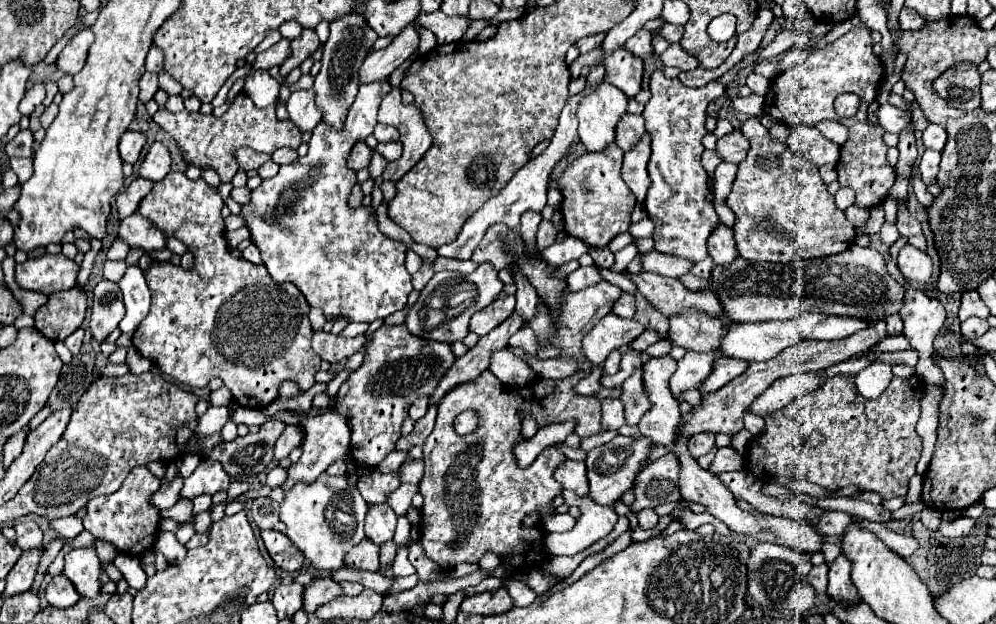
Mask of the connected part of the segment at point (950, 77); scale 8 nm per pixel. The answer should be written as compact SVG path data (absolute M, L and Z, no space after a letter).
M960 63L946 69L934 81L934 91L952 107L972 111L980 107L980 73L972 63Z

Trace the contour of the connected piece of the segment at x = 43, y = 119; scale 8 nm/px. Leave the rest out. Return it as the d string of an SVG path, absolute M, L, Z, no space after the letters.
M56 103L48 105L48 107L44 109L44 113L40 115L40 123L42 123L42 127L48 129L48 127L52 125L52 121L56 119L56 115L58 115L58 105L56 105Z

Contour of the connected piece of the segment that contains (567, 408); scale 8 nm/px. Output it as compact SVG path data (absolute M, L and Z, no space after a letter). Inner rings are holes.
M600 281L588 289L566 293L562 301L564 305L556 321L556 335L548 345L560 347L564 357L578 357L582 361L582 373L562 381L538 379L516 391L504 387L492 373L484 371L480 379L452 389L440 401L436 425L424 443L424 477L420 481L420 493L424 495L422 545L426 555L438 567L450 571L462 561L476 563L486 551L494 551L502 557L512 571L528 571L530 567L536 567L538 561L546 559L544 539L548 531L542 525L522 529L522 519L534 509L540 509L540 515L554 513L550 501L560 495L562 485L554 479L552 471L558 463L566 461L566 457L556 447L546 447L528 469L518 469L512 447L522 439L520 423L526 415L534 417L540 427L576 419L576 435L580 439L600 431L600 401L596 397L576 395L572 387L586 377L592 367L580 351L582 337L612 311L612 305L620 295L620 287ZM466 409L476 409L480 413L480 427L462 437L454 433L452 421ZM450 543L458 543L460 547L446 547Z

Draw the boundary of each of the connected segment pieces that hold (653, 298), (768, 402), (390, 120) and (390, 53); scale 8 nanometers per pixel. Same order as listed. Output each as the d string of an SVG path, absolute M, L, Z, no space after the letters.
M640 271L638 275L628 273L628 277L638 287L638 291L666 317L682 313L686 309L700 309L712 317L722 315L722 305L712 289L704 293L692 293L684 289L684 285L678 279L662 277L648 271Z
M818 371L798 373L798 375L788 375L788 377L776 379L760 397L756 397L756 401L748 409L750 409L750 413L764 417L766 413L782 409L784 405L788 405L798 395L812 393L822 383L824 383L824 379L820 379Z
M392 89L382 99L380 111L378 111L378 123L394 125L400 131L400 141L404 145L402 157L388 163L388 167L382 173L384 181L398 181L430 149L432 135L428 133L428 127L424 123L424 117L422 117L420 109L414 103L404 105L398 99L398 89Z
M412 23L400 35L394 37L390 47L382 49L382 51L372 51L364 59L364 65L360 67L360 73L358 73L360 85L388 79L390 73L396 67L400 67L414 53L414 49L418 45L418 39L420 39L418 23Z

